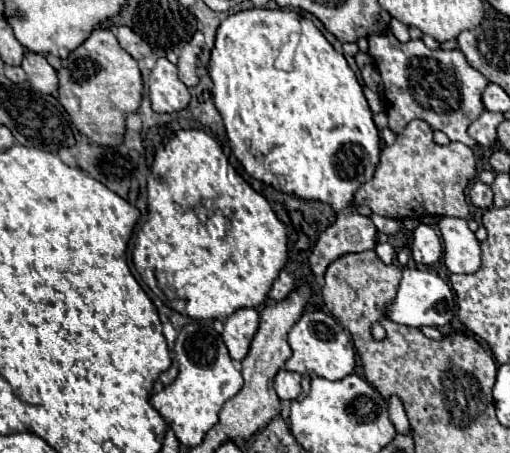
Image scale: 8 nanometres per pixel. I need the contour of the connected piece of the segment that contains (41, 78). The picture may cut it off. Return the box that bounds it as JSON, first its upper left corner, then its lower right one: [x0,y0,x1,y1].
[22,50,58,94]

